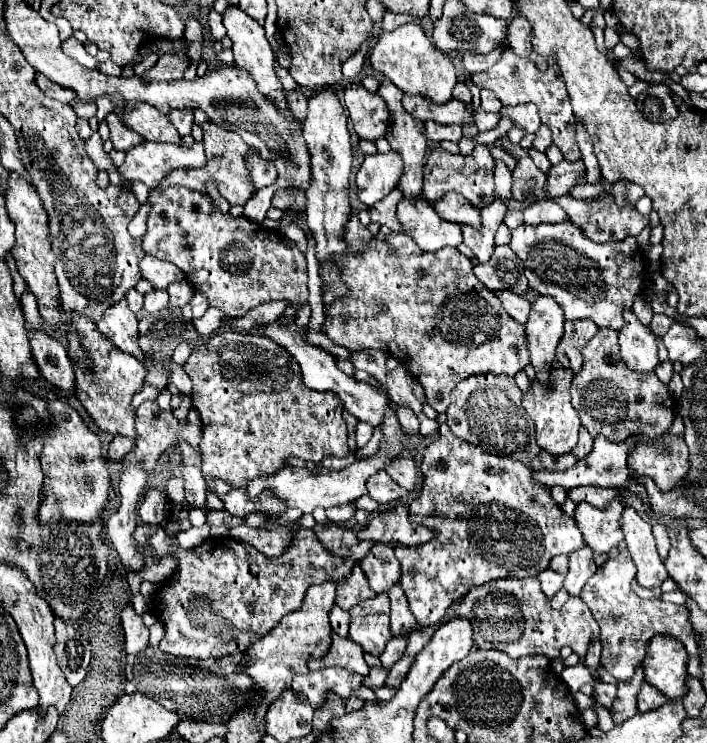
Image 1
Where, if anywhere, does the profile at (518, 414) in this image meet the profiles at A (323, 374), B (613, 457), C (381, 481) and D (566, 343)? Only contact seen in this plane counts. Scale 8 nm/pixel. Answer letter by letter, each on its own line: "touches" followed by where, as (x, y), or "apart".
A: apart
B: touches (555, 470)
C: apart
D: apart

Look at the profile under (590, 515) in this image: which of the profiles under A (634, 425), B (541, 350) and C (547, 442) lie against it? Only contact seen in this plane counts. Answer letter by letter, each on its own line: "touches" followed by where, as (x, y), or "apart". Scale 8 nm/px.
A: apart
B: apart
C: apart

